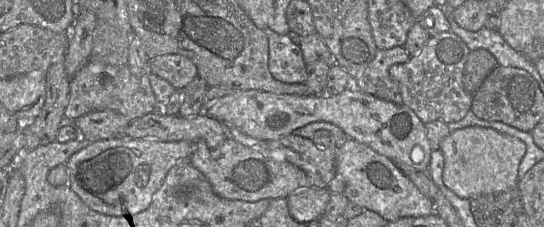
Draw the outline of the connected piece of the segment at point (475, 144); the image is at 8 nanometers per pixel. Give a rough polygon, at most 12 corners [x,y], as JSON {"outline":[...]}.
{"outline":[[467,127],[440,144],[459,198],[517,187],[521,140]]}

